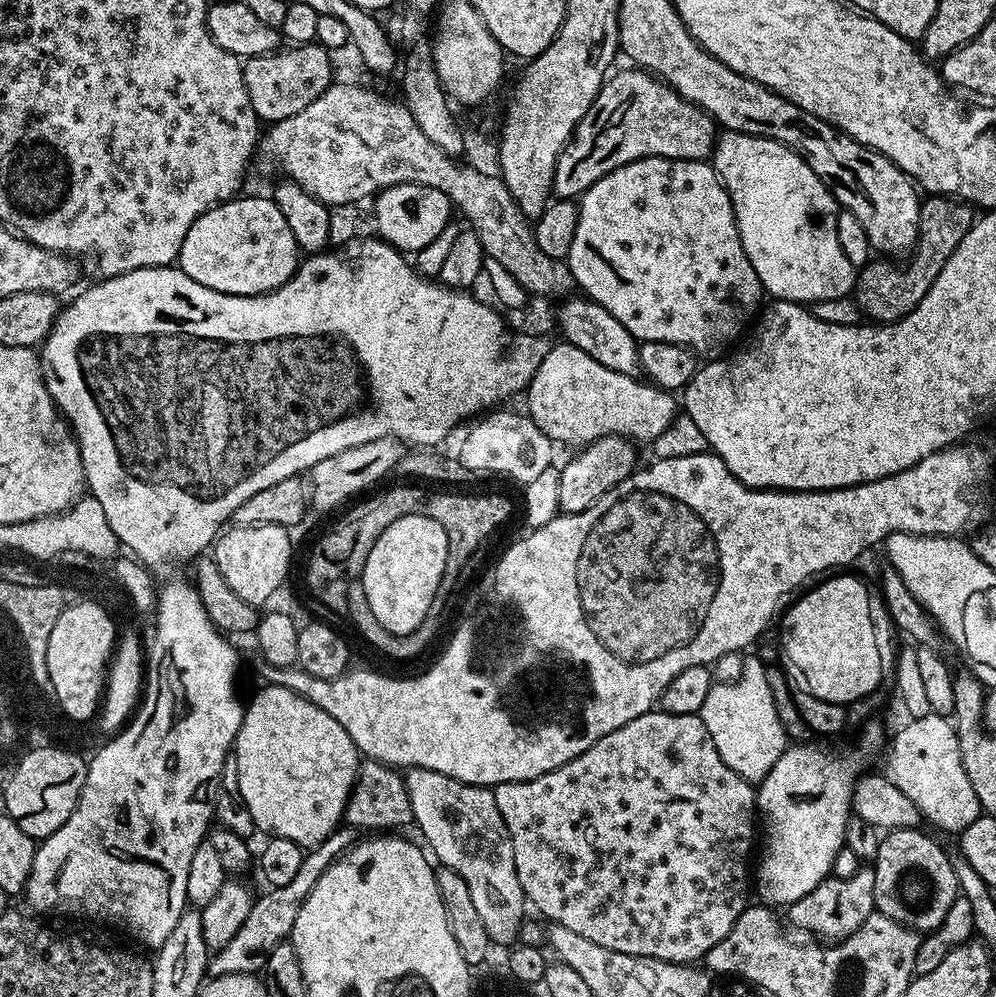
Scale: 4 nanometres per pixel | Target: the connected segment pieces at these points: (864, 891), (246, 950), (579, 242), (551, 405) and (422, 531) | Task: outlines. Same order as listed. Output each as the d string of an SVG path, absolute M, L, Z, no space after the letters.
M860 866L850 878L831 875L818 886L814 886L814 890L806 894L806 898L798 898L798 902L789 904L786 908L788 920L794 927L801 928L808 932L804 934L824 942L839 942L850 938L850 934L854 934L854 930L858 930L858 926L862 926L862 922L866 922L866 918L870 918L875 911L872 866Z
M341 826L329 834L320 844L304 852L302 864L298 874L284 886L269 887L266 892L253 899L250 914L246 914L246 922L238 929L238 934L226 942L226 946L215 949L208 961L207 975L209 977L225 976L226 974L256 974L268 962L268 955L274 946L285 943L292 935L292 927L298 919L298 910L302 910L302 902L310 898L310 890L326 874L333 862L339 860L349 848L356 847L358 843L357 829L351 826Z
M647 156L641 160L630 162L626 166L618 166L618 170L598 178L598 182L594 182L594 186L590 186L584 195L579 197L578 230L574 230L574 246L570 246L570 254L566 263L569 270L572 271L577 285L581 289L584 287L583 295L602 305L610 314L614 314L614 318L618 318L618 322L622 322L622 326L626 326L626 330L630 330L630 334L635 340L680 344L704 358L719 357L725 351L723 348L747 326L748 319L750 319L750 324L761 307L760 279L754 266L750 266L750 258L746 258L746 250L742 250L742 242L728 192L724 189L724 184L720 181L720 176L711 163L695 158L667 160L661 156Z
M559 343L543 353L539 368L524 394L528 406L528 408L526 407L526 414L548 436L549 440L558 444L562 442L583 446L591 444L595 440L600 440L604 436L621 435L639 443L650 444L667 430L676 419L678 400L677 397L675 400L673 397L675 395L671 391L659 388L639 377L611 370L573 344Z
M404 512L398 522L390 522L390 526L382 530L378 542L374 542L374 550L370 550L366 558L366 566L359 583L364 585L366 602L370 602L370 609L374 610L375 617L378 622L382 622L382 626L386 626L386 630L390 630L395 636L408 636L423 624L427 611L438 594L438 586L446 570L447 553L446 530L442 530L442 522L429 516Z

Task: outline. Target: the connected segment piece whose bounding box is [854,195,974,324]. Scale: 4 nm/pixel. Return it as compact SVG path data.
M929 195L927 199L920 206L920 238L911 257L913 260L909 264L900 265L900 262L888 258L876 258L859 269L854 299L869 321L892 324L910 315L930 290L934 278L938 278L950 254L954 254L962 238L966 238L973 226L973 205L946 196Z

